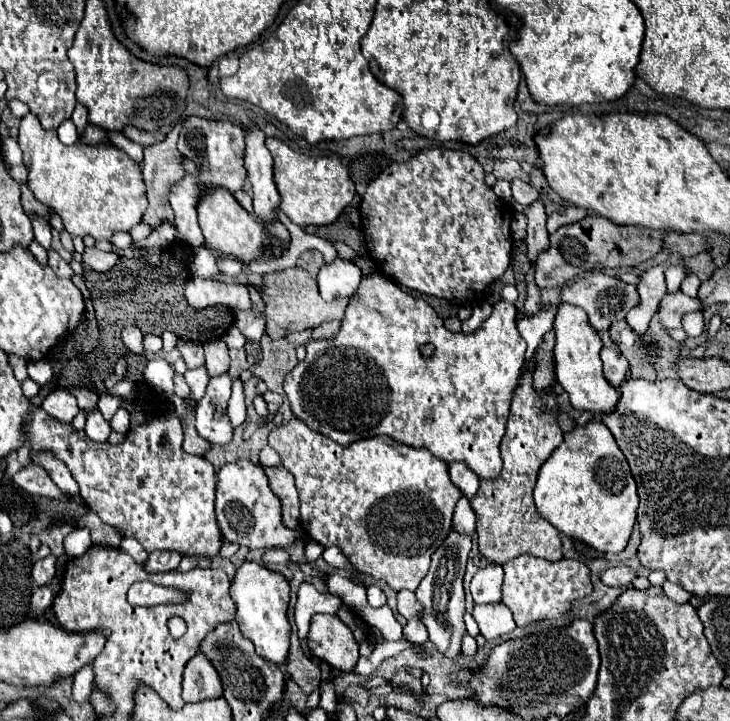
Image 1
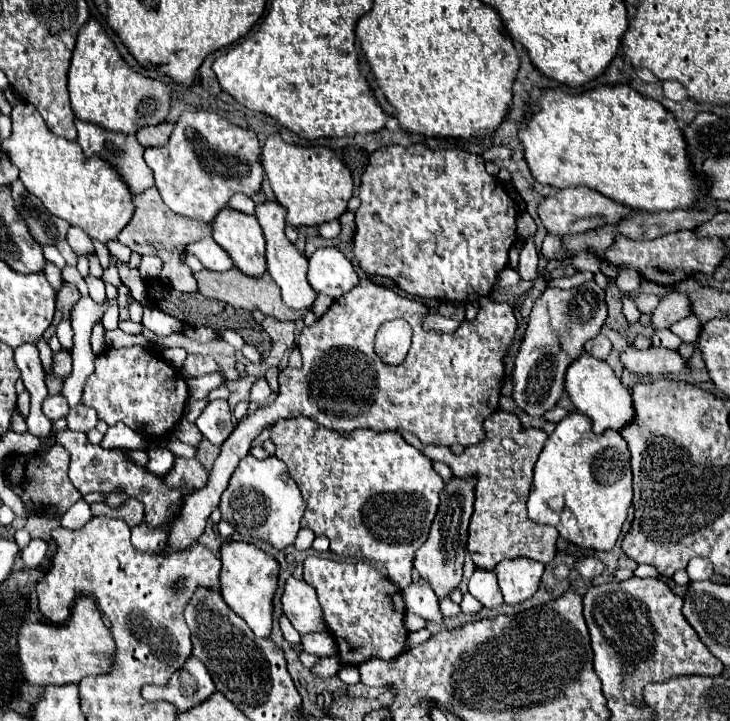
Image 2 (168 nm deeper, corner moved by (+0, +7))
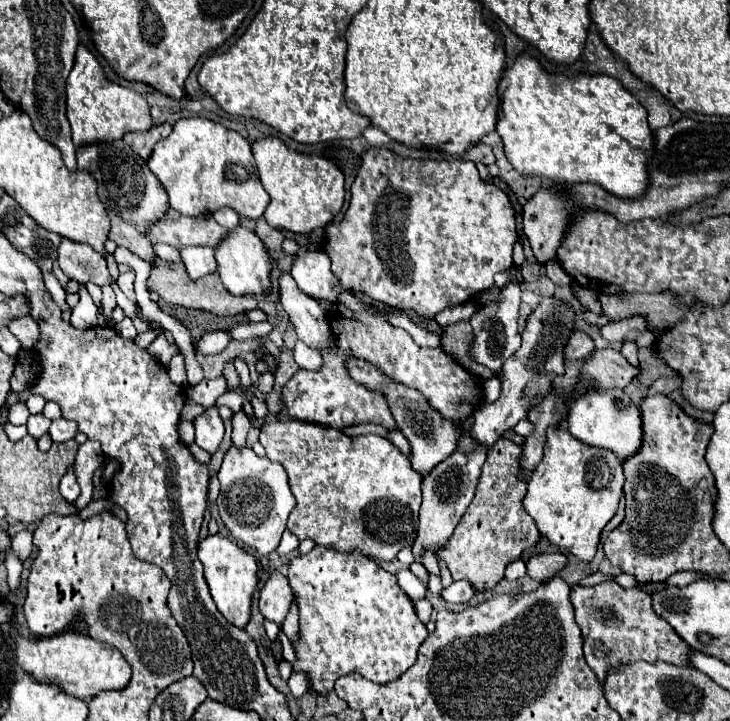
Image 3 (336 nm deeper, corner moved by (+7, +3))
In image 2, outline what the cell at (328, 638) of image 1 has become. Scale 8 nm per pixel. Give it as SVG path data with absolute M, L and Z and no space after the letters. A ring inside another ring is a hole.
M289 576L281 596L281 606L283 606L283 614L289 618L289 622L299 634L327 632L321 618L323 614L317 602L315 588L311 588L307 582Z

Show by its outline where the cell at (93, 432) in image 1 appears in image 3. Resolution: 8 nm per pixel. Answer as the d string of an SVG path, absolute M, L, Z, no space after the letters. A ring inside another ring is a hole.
M58 418L52 422L48 432L54 442L68 442L68 440L74 440L74 436L78 434L78 424L68 418Z

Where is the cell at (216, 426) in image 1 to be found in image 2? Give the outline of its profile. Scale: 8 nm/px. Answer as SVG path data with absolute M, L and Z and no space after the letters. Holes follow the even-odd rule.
M227 400L209 402L207 408L195 420L195 424L211 444L221 446L229 438L229 434L233 432L231 410L229 410Z

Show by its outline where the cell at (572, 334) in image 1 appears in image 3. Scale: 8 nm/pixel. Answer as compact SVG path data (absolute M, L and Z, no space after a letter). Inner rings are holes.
M586 388L580 396L574 394L568 402L568 432L584 444L608 448L616 452L620 460L626 460L640 448L640 410L620 388Z

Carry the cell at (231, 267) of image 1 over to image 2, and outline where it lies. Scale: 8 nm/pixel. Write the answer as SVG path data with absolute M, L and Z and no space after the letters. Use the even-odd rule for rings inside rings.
M203 238L195 244L191 244L187 248L187 252L195 254L199 258L199 262L211 270L211 272L225 272L229 270L229 264L231 264L231 258L225 254L225 250L213 240L213 238Z

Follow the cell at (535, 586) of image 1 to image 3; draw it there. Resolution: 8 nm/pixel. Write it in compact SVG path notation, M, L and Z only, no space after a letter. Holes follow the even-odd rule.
M516 560L506 566L506 580L518 580L526 576L526 564L522 560Z

